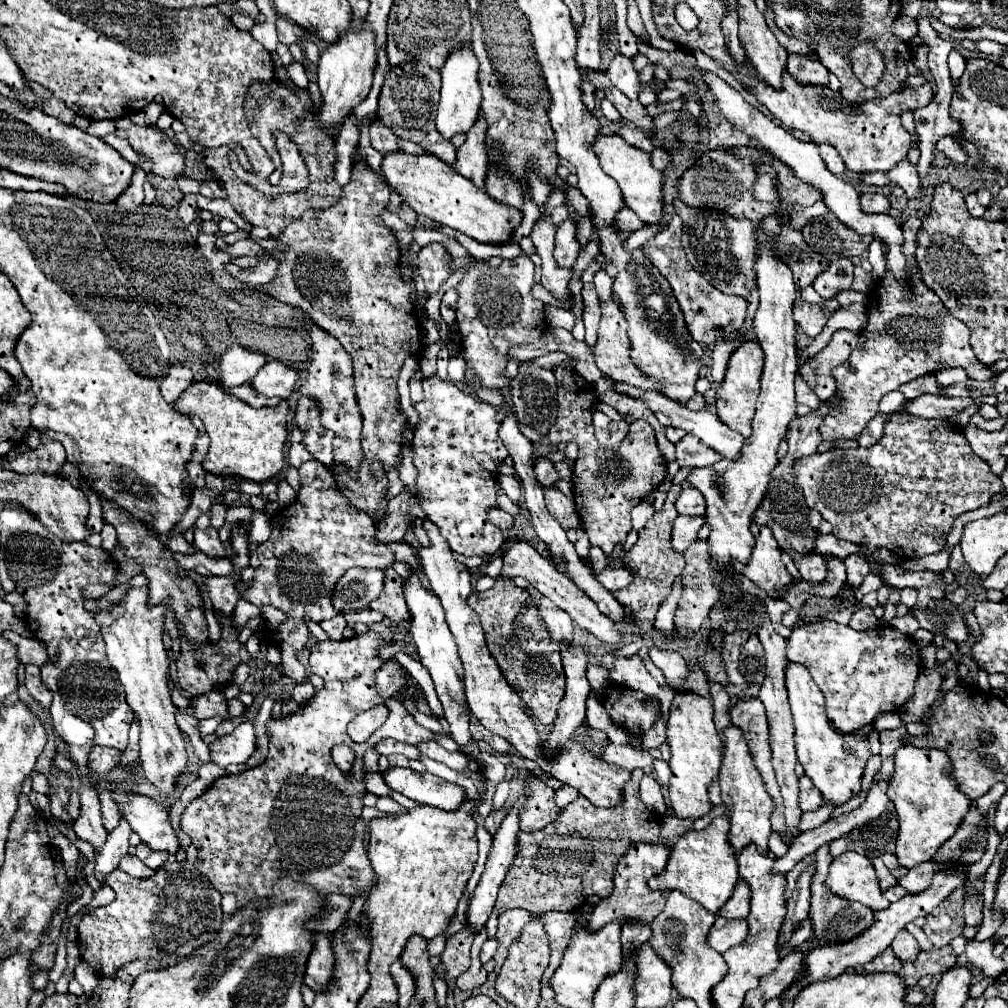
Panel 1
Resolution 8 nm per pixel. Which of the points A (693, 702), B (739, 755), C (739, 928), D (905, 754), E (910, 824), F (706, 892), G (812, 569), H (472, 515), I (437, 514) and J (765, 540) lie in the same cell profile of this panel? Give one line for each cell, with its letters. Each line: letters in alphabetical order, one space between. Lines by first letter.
A
B
C
D E
F
G
H I
J

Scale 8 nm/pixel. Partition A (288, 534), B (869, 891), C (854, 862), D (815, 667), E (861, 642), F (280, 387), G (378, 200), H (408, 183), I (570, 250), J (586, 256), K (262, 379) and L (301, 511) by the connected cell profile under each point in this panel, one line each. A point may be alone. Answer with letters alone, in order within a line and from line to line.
A L
B C
D E
F K
G
H
I
J

